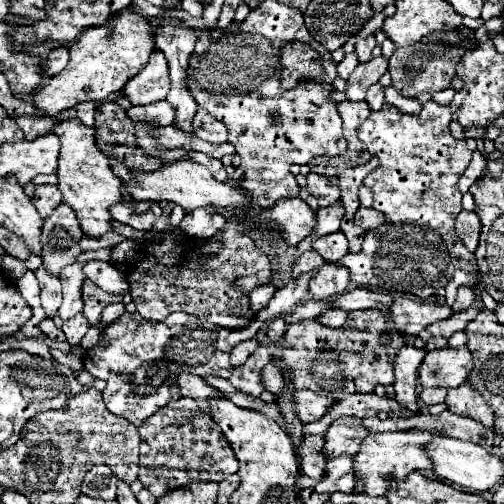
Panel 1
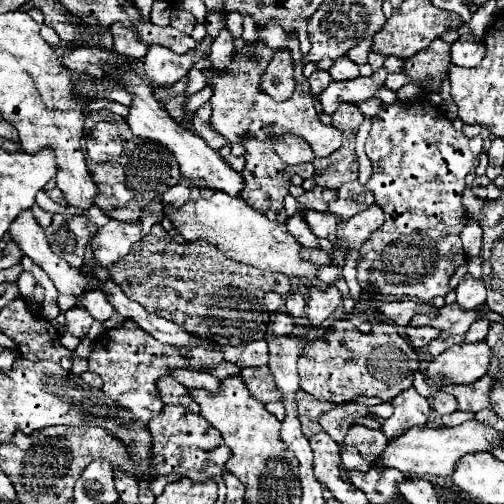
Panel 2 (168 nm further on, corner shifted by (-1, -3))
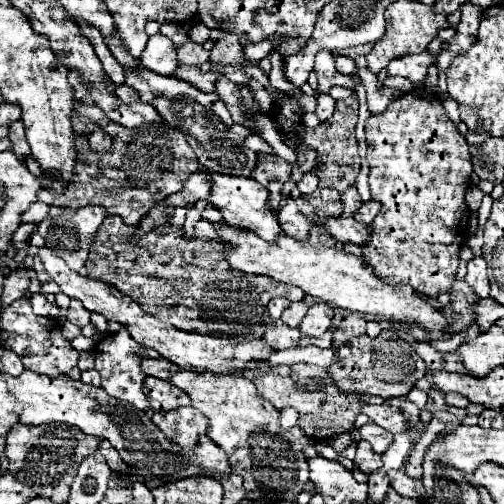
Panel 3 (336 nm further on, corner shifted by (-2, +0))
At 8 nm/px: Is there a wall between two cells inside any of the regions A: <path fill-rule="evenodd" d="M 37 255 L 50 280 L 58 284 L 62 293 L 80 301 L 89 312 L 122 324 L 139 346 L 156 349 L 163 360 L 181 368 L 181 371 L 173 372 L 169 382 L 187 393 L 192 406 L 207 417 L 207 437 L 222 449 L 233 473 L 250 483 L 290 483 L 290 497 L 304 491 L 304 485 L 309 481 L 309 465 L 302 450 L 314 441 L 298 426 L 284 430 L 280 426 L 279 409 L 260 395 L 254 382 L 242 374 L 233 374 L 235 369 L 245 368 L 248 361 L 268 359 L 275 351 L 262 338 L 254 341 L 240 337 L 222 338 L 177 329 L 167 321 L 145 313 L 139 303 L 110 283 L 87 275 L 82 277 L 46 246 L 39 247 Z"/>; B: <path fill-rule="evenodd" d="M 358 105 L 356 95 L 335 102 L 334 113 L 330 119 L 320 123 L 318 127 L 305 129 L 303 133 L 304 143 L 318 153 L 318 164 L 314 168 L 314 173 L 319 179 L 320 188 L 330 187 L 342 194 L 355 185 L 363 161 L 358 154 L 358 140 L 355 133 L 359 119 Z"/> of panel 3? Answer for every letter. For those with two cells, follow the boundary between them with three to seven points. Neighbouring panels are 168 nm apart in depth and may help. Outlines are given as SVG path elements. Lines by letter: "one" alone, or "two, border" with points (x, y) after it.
A: two, border (181, 369), (207, 371), (232, 374)
B: one

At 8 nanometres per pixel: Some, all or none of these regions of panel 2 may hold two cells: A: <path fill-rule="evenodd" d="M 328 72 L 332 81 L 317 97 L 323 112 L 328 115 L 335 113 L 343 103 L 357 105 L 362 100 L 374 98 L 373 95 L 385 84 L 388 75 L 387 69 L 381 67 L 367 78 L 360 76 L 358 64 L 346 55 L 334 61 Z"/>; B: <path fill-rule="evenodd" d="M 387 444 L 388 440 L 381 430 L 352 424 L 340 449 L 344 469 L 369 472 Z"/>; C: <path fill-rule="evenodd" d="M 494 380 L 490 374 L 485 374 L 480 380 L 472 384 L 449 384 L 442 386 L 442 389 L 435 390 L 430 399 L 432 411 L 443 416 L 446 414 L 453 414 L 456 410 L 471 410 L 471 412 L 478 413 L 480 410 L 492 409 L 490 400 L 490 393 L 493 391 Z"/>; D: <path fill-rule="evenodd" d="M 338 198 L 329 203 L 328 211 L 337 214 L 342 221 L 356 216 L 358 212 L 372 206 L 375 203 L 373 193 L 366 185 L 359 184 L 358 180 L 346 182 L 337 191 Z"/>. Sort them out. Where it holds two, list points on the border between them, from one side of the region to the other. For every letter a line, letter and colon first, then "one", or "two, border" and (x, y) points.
A: two, border (359, 76), (357, 75), (352, 79), (332, 81)
B: two, border (341, 448), (345, 446), (354, 447), (372, 465)
C: two, border (442, 389), (456, 399), (458, 408)
D: one

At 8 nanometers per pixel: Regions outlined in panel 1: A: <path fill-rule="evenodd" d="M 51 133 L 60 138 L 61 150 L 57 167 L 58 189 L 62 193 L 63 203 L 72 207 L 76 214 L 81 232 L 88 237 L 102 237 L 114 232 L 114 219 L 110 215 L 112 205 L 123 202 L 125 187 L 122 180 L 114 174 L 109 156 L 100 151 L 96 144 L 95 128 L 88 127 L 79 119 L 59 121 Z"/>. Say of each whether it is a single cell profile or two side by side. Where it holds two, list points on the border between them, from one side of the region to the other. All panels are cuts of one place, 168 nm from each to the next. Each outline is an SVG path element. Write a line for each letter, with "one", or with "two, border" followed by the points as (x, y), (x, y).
A: one

